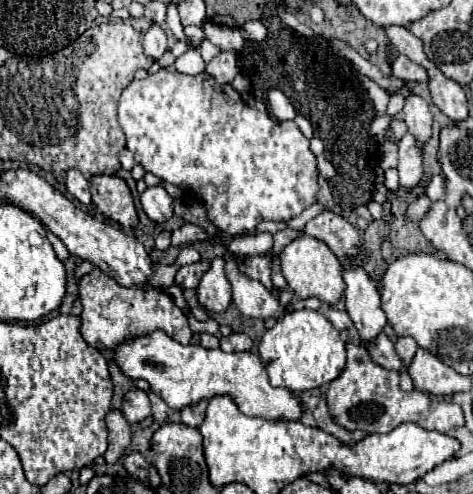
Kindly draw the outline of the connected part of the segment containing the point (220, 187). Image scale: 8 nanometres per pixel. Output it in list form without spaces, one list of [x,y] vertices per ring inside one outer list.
[[[161,68],[159,72],[147,76],[145,80],[133,80],[125,88],[125,92],[123,92],[121,100],[119,100],[119,124],[121,124],[121,128],[123,128],[125,136],[127,136],[127,148],[133,152],[135,162],[141,164],[145,168],[145,172],[151,172],[157,178],[161,178],[163,182],[169,182],[169,184],[175,184],[175,186],[183,188],[185,194],[189,194],[195,200],[199,200],[207,210],[207,220],[213,226],[217,226],[219,230],[223,230],[225,234],[229,234],[229,236],[251,236],[251,234],[255,234],[257,226],[263,220],[287,222],[291,218],[297,218],[303,210],[307,210],[309,206],[313,206],[317,202],[317,192],[319,192],[317,160],[315,160],[315,154],[309,148],[309,140],[301,134],[297,124],[293,120],[277,122],[267,112],[259,112],[257,108],[251,108],[251,106],[243,104],[241,94],[231,84],[217,84],[205,72],[201,72],[197,76],[187,76],[187,74],[179,74],[179,72],[167,72],[167,70]]]

